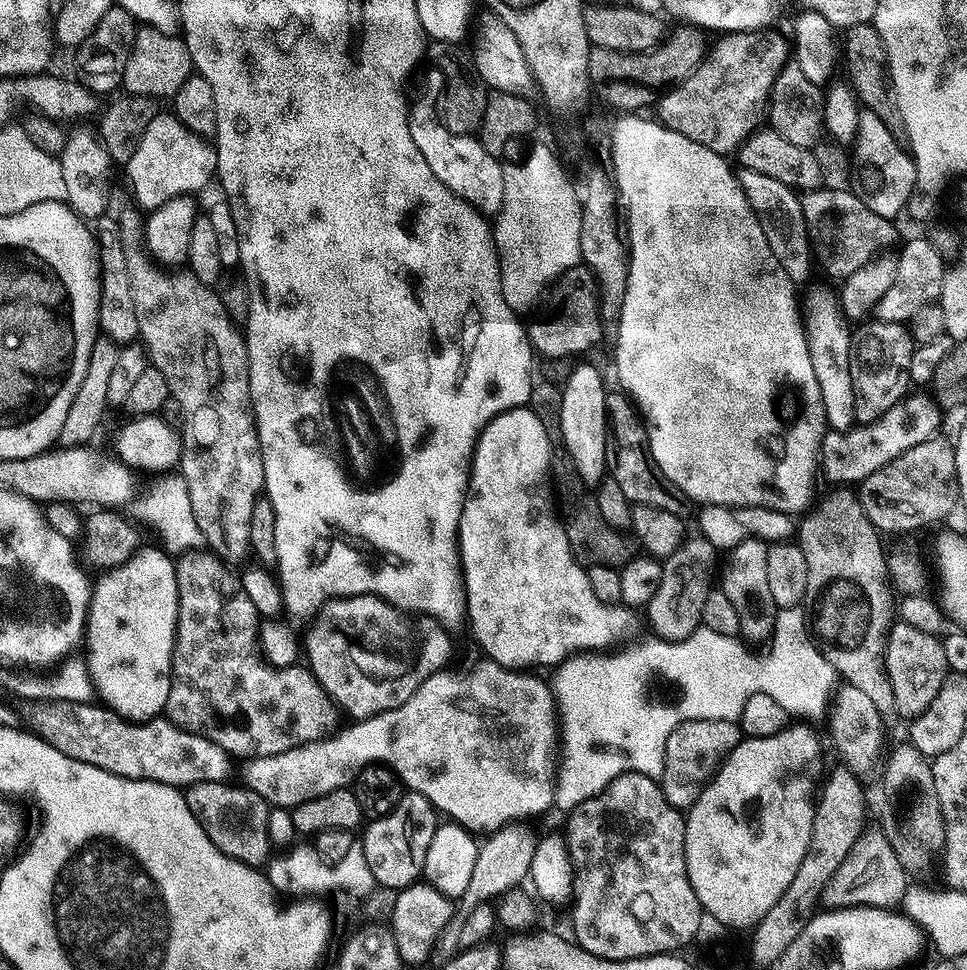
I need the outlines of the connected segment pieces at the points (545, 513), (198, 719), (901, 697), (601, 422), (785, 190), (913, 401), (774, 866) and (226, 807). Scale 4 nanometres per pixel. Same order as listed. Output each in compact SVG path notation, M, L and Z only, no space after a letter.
M531 407L511 408L498 414L476 438L476 451L472 454L472 466L468 477L468 494L464 498L464 509L460 519L460 567L464 573L464 603L466 605L466 624L472 627L472 636L480 643L481 653L485 657L500 663L502 667L517 670L536 670L539 664L559 666L573 654L585 650L602 650L606 644L618 639L628 624L629 609L598 602L598 597L590 591L590 578L585 565L576 561L576 555L570 550L566 530L561 517L552 509L554 492L550 487L550 465L554 441L546 434L546 426L534 414Z
M193 550L176 560L178 618L176 645L172 650L172 681L164 707L167 719L187 732L214 742L232 758L282 754L294 750L294 746L331 736L338 728L335 701L328 696L311 668L277 668L264 659L260 647L262 617L254 602L250 602L242 591L237 573L228 568L231 567L211 550Z
M903 622L893 623L888 631L884 665L890 678L890 686L894 689L897 717L905 716L905 721L908 722L915 720L918 714L922 714L922 710L926 710L926 706L930 706L930 702L934 702L942 682L950 675L941 637L922 634L922 630Z
M582 364L574 369L565 380L562 380L562 410L560 425L562 426L562 447L570 454L574 462L574 470L582 478L586 486L599 485L608 471L606 462L606 442L608 441L608 415L606 414L606 398L608 392L604 388L604 376L592 364Z
M740 168L738 179L762 226L762 234L766 234L766 242L770 242L770 250L774 250L774 258L782 262L782 270L790 274L793 284L807 285L808 275L812 272L812 264L814 268L814 253L806 230L806 218L802 214L800 196L790 186L769 178L766 174L757 174L754 170Z
M929 393L912 395L884 411L873 423L859 423L844 432L829 429L820 447L823 479L825 476L830 484L836 486L857 485L906 450L933 439L937 435L942 410Z
M792 722L778 734L770 734L770 738L750 736L741 739L740 745L724 759L724 763L721 764L712 781L704 787L698 802L694 802L694 806L687 809L684 825L686 826L686 870L690 878L690 886L694 886L694 894L698 898L701 909L714 914L714 918L718 918L718 922L722 922L725 929L751 930L758 922L762 922L770 906L774 906L774 902L778 902L778 898L786 894L786 886L790 886L798 866L802 866L802 858L806 858L806 846L810 846L810 826L814 822L816 809L814 793L817 791L818 784L815 784L815 780L820 772L820 740L812 728L815 727L804 722Z
M215 780L190 784L184 792L184 797L194 818L198 818L202 830L206 830L210 842L214 842L214 846L218 846L222 854L241 860L243 864L249 864L252 868L263 869L273 851L268 833L270 805L261 796L254 794L254 790L239 783L232 783Z

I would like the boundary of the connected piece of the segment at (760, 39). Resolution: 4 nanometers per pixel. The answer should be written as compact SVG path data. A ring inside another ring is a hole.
M772 31L721 35L713 48L711 45L704 61L686 79L663 93L665 96L660 100L658 113L660 123L690 138L690 142L706 146L706 150L714 150L719 156L727 157L728 152L735 153L761 127L766 116L768 96L790 56L785 37L783 40Z

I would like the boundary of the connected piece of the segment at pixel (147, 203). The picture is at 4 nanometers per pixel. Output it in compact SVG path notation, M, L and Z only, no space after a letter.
M160 110L154 122L146 126L146 134L142 134L137 142L126 171L132 183L132 192L136 195L135 203L141 209L151 210L162 206L162 202L170 202L170 198L200 194L211 180L213 183L216 176L216 150L205 137L188 129L171 111Z

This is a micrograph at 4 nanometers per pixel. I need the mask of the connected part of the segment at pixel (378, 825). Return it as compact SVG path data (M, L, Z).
M411 790L401 795L394 810L369 819L362 828L362 843L373 881L391 890L408 888L417 883L424 875L426 850L430 850L430 842L434 839L437 827L436 807L425 796Z

